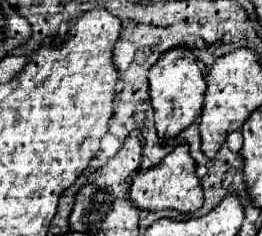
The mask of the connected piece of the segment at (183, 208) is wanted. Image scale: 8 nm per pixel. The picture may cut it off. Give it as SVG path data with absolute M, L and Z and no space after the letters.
M187 144L175 146L175 150L171 154L167 154L159 166L149 168L147 172L137 172L133 176L131 182L131 204L139 210L165 210L165 208L173 208L181 214L189 214L195 212L203 206L203 188L201 188L201 180L195 176L195 162L189 156L189 148Z

